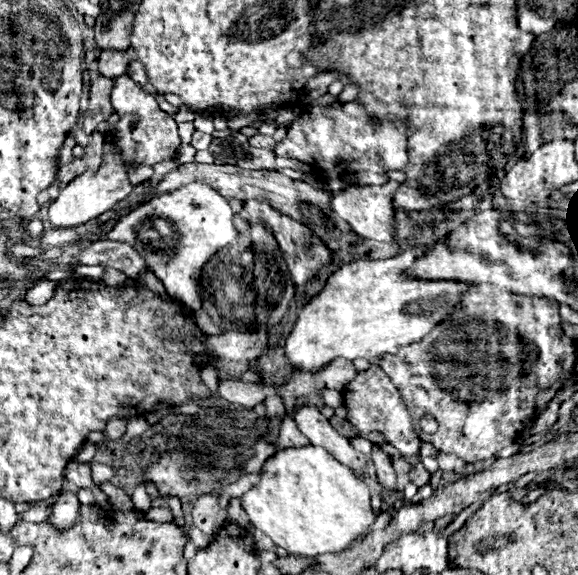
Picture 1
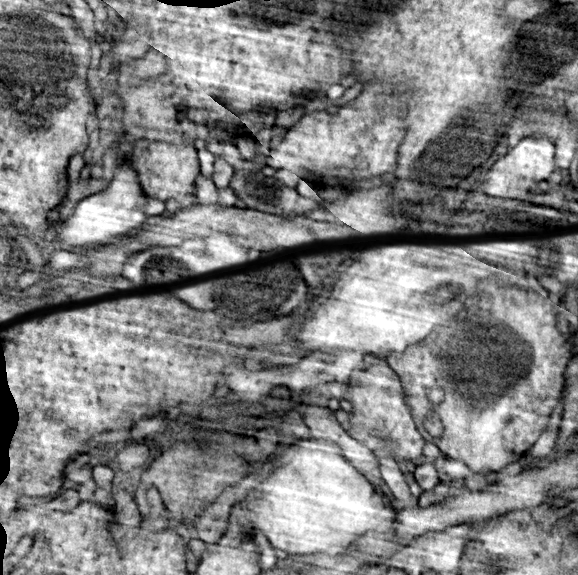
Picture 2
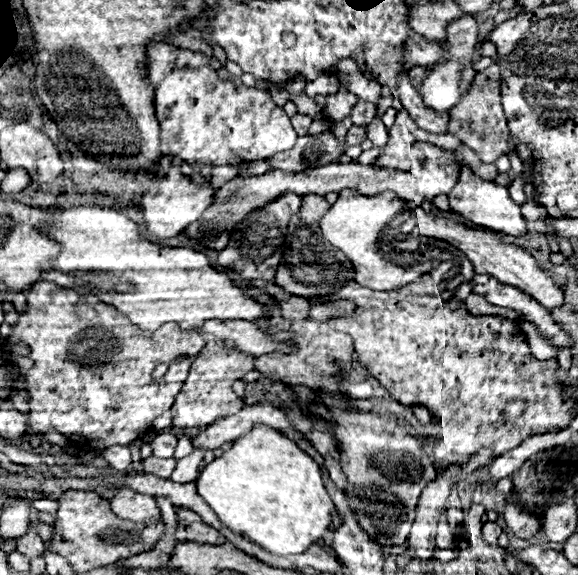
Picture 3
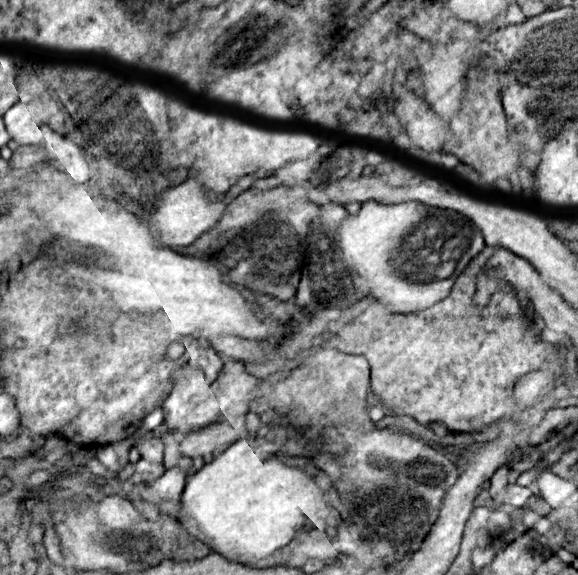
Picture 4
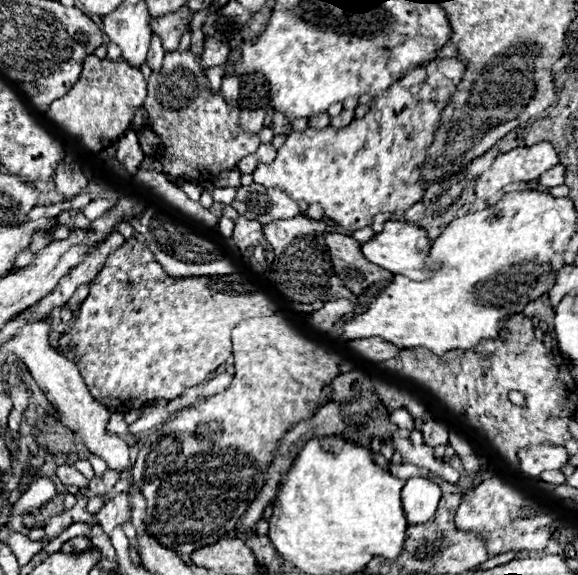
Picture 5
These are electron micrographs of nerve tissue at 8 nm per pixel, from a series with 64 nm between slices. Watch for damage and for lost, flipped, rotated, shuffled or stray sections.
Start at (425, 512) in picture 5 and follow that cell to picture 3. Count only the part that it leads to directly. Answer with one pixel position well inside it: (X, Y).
(186, 470)

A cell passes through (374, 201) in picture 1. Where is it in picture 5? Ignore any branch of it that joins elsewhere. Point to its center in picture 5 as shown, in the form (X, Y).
(401, 249)

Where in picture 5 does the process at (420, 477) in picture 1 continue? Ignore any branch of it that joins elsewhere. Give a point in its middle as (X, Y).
(434, 432)

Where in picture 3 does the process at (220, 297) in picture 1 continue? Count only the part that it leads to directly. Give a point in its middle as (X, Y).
(310, 267)

